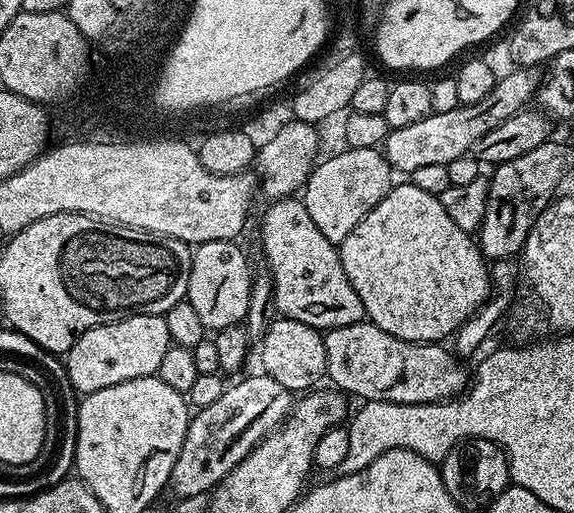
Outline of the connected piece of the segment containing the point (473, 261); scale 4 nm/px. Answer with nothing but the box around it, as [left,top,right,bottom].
[337,183,492,342]

